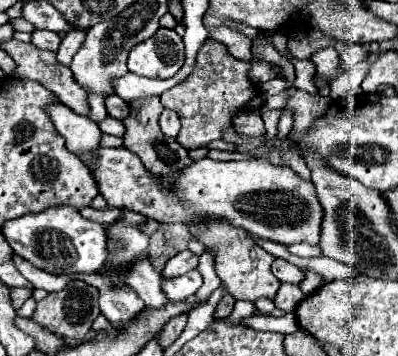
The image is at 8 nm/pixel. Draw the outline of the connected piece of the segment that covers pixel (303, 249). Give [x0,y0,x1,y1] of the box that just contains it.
[288,242,322,258]

